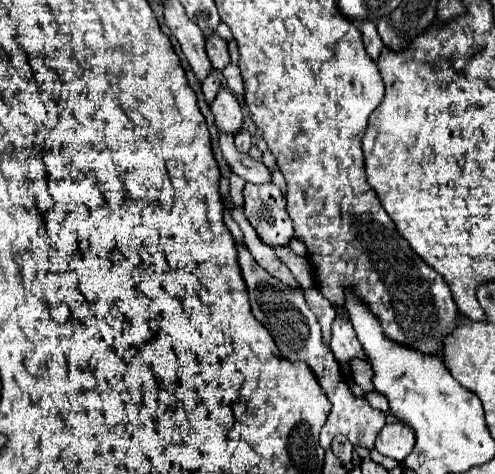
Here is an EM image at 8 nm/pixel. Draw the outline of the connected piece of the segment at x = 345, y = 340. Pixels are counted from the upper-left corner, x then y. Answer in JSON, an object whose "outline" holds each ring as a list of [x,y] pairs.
{"outline":[[[348,316],[336,318],[332,322],[332,338],[330,348],[334,352],[334,358],[340,364],[348,364],[352,358],[366,358],[362,346],[358,344],[358,338],[354,336],[354,328],[348,322]]]}

